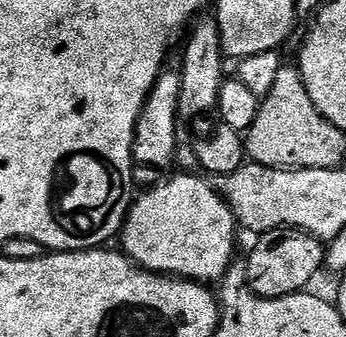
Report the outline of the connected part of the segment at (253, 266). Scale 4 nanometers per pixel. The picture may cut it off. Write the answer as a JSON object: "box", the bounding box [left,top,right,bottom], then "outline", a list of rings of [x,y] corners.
{"box":[246,228,324,298],"outline":[[[277,228],[260,235],[247,256],[246,287],[261,298],[281,298],[304,291],[324,267],[324,241],[300,228]]]}

